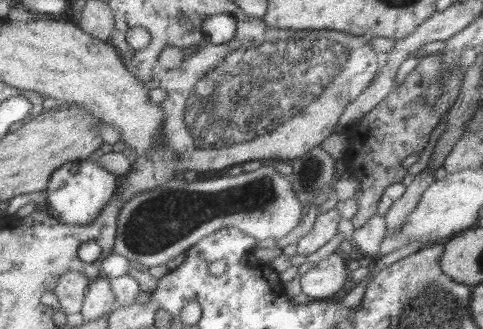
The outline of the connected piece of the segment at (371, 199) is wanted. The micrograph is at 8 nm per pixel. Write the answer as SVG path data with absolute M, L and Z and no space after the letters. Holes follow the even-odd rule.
M434 51L432 55L421 56L418 68L411 70L398 87L393 87L372 110L346 126L346 136L350 144L342 160L346 169L360 182L355 194L358 209L351 218L354 229L360 228L376 213L384 189L390 184L401 182L407 173L401 162L410 154L420 153L426 146L430 132L456 100L463 76L462 66L444 67L442 55L438 51ZM438 80L444 84L440 97L432 103L424 103L420 94L428 84L434 84Z

